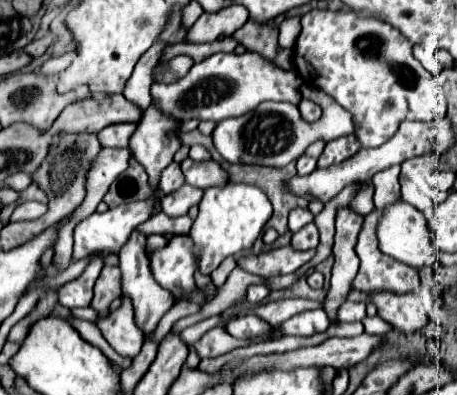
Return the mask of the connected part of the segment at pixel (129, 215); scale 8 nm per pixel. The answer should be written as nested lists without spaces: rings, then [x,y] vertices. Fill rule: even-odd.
[[[151,199],[145,201],[137,201],[137,203],[127,203],[127,205],[119,205],[115,209],[109,209],[105,213],[91,213],[87,219],[83,219],[81,223],[77,223],[75,231],[73,231],[73,263],[95,253],[95,251],[111,251],[117,253],[129,239],[129,233],[133,231],[133,227],[141,225],[143,221],[147,221],[151,215],[155,215],[159,211],[159,207],[153,207]]]

